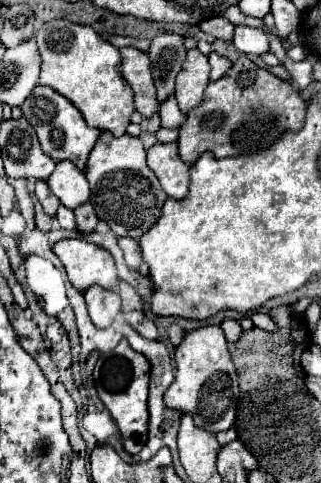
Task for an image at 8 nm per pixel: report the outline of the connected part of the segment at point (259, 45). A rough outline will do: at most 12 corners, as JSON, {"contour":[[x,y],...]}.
{"contour":[[238,25],[234,45],[240,53],[262,55],[270,39],[262,29]]}

